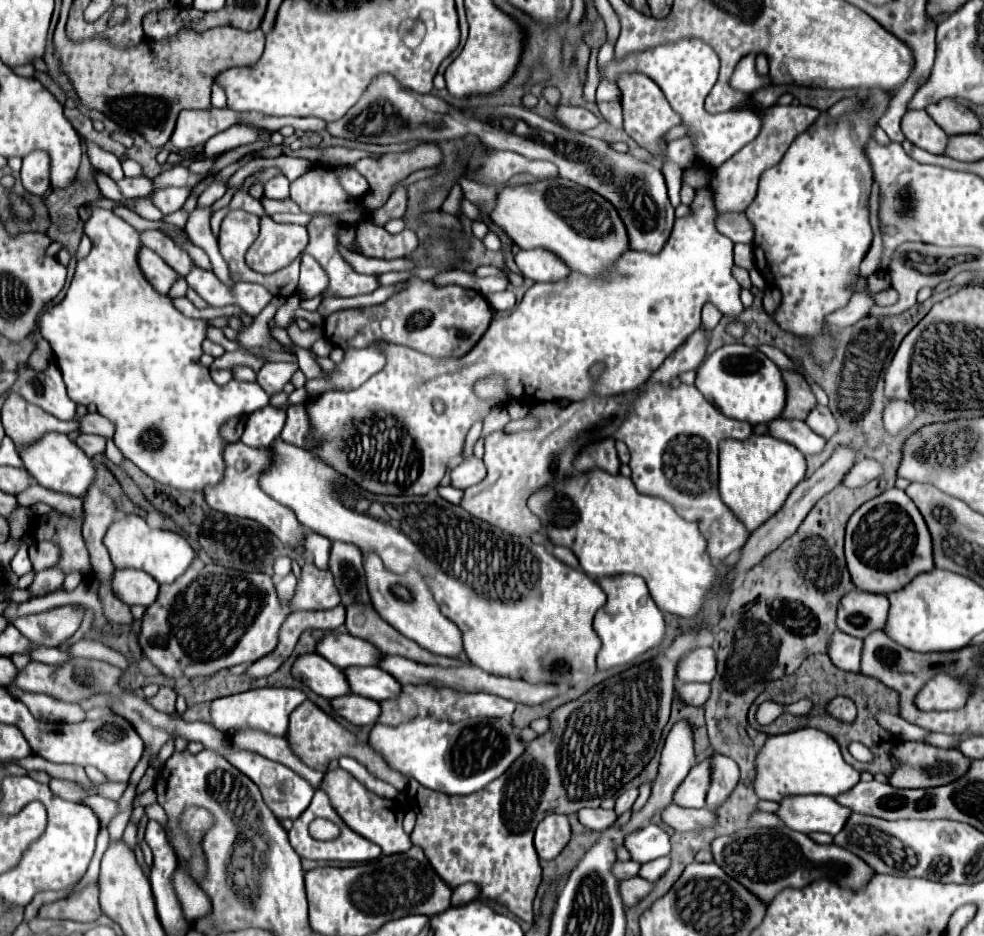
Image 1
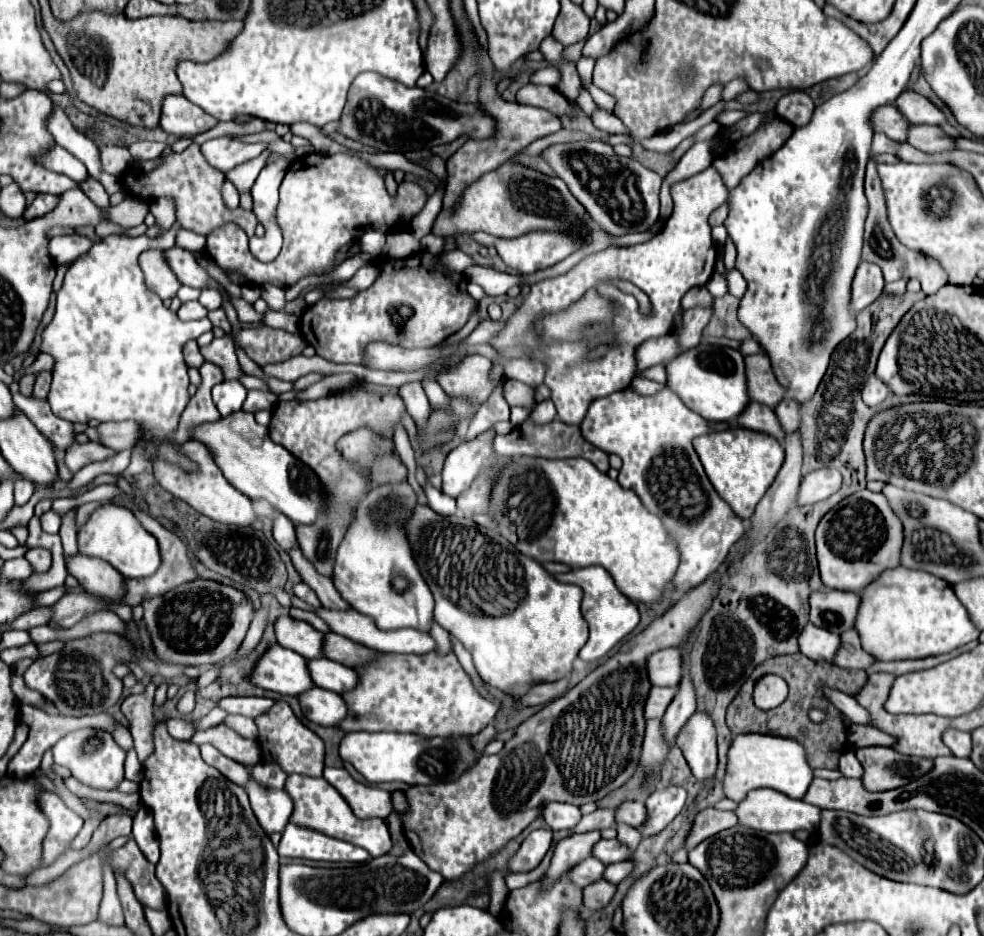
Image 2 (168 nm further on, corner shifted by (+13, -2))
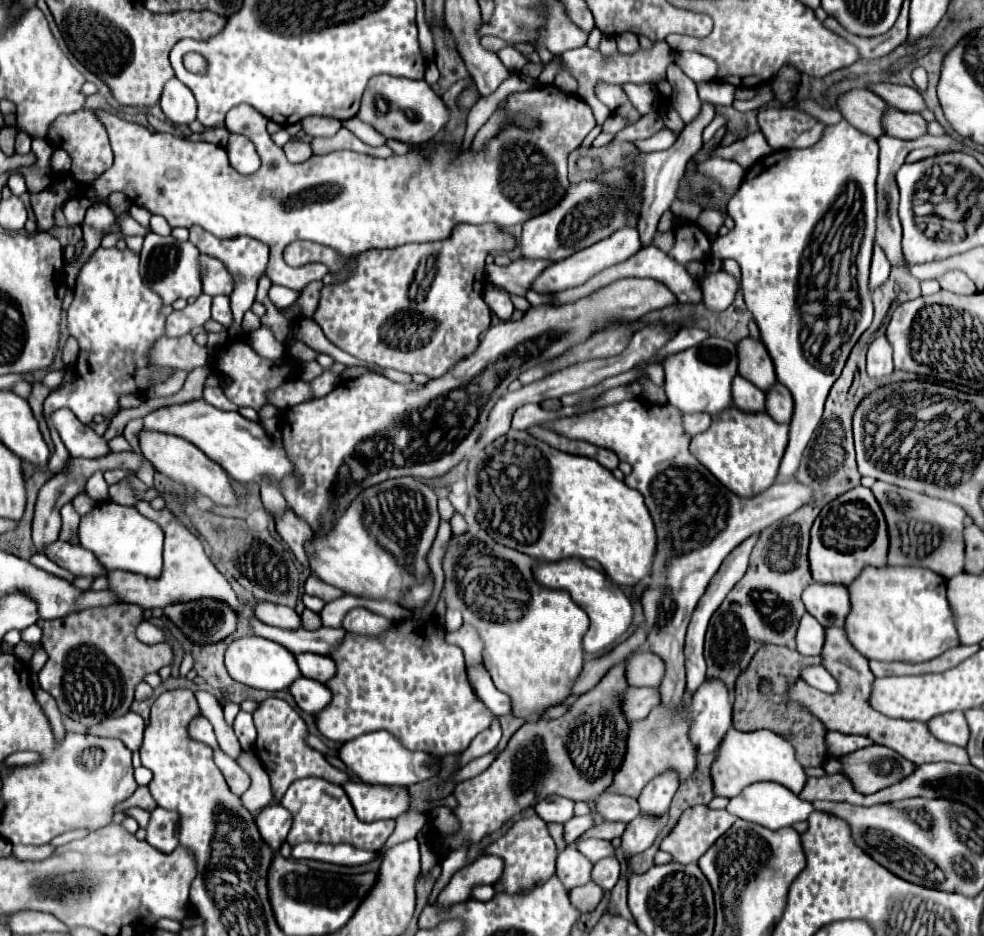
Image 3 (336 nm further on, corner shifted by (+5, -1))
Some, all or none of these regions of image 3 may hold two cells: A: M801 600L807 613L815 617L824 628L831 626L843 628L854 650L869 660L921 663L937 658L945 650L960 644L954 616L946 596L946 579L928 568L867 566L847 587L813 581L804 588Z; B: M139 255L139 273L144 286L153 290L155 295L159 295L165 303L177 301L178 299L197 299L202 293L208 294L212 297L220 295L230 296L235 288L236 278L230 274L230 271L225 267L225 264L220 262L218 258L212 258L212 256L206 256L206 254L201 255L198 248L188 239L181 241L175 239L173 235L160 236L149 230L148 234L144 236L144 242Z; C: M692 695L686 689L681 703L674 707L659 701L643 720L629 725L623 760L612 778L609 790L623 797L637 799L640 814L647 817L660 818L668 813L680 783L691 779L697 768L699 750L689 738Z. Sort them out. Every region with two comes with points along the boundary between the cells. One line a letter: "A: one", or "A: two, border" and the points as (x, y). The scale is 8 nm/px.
A: two, border (846, 587), (849, 609), (844, 618), (843, 627)
B: two, border (200, 254), (199, 265), (203, 292)
C: two, border (679, 783), (673, 772), (662, 773), (642, 790), (638, 799)

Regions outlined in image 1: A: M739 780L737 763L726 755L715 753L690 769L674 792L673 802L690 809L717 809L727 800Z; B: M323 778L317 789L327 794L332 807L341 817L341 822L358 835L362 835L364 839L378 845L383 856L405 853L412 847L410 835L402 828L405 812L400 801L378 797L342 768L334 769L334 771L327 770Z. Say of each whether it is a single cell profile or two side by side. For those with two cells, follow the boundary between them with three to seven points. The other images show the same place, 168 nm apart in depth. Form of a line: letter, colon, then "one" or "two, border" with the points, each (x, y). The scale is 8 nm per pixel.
A: two, border (711, 758), (710, 783), (704, 800), (706, 806)
B: one

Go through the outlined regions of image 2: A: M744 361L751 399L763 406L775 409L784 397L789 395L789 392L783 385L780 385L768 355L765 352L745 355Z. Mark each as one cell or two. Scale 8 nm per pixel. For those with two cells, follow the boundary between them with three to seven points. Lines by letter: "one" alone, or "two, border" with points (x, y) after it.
A: one

